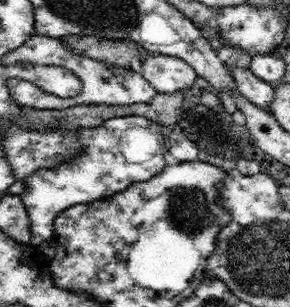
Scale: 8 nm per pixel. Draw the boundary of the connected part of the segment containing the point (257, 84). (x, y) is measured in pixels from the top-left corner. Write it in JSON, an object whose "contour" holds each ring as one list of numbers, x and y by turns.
{"contour":[[230,67,229,72,243,97,260,109,265,109,268,114,273,115,272,110,270,110,272,101,274,101,273,84,256,77,254,72,250,71,250,68]]}

